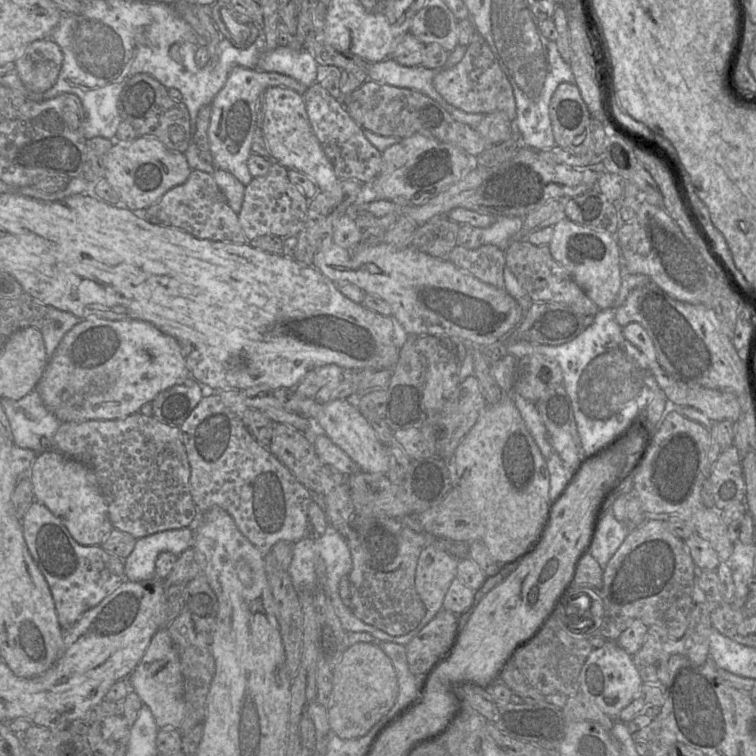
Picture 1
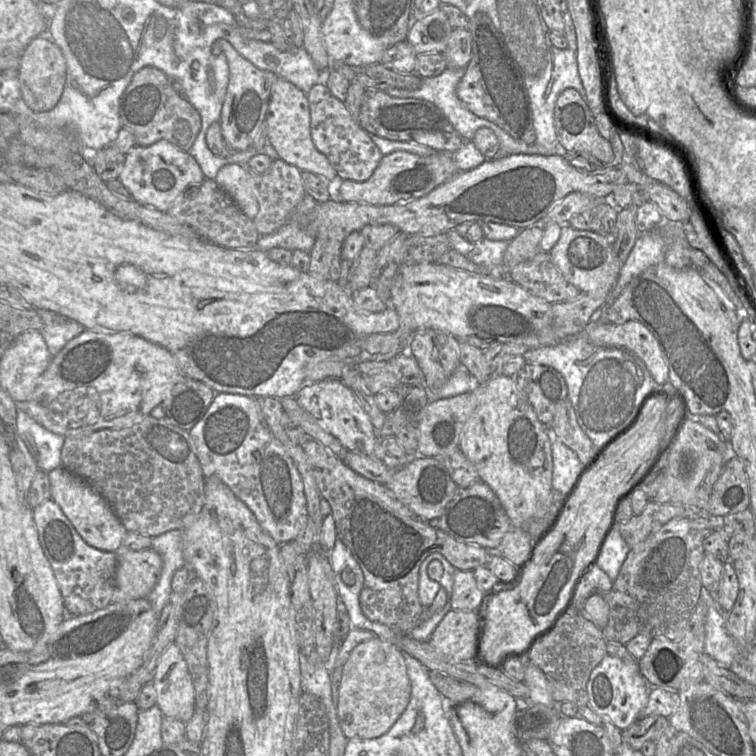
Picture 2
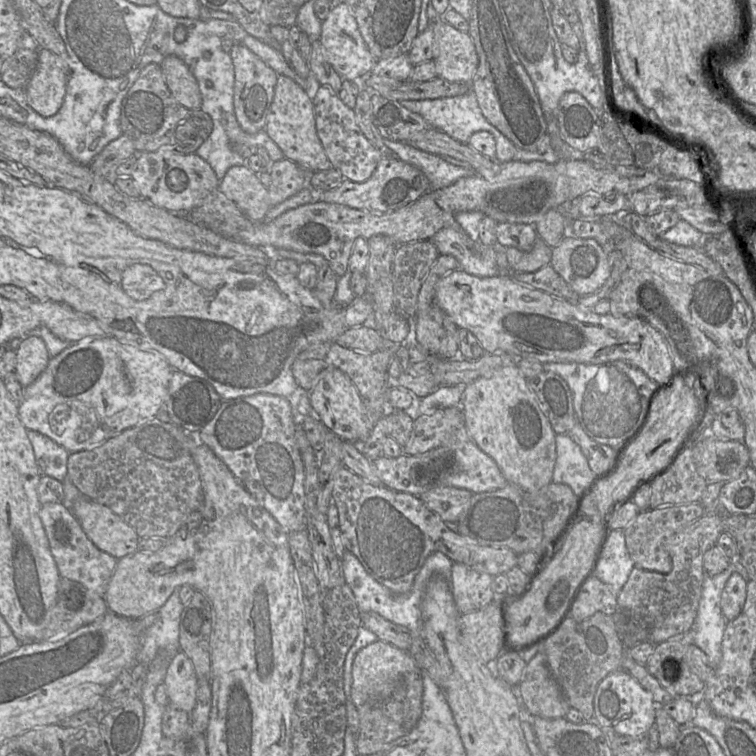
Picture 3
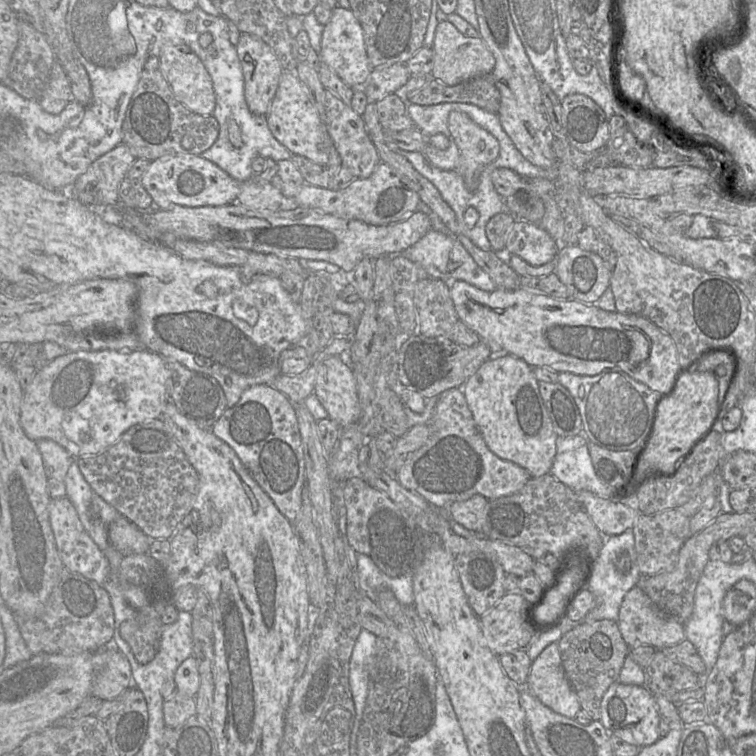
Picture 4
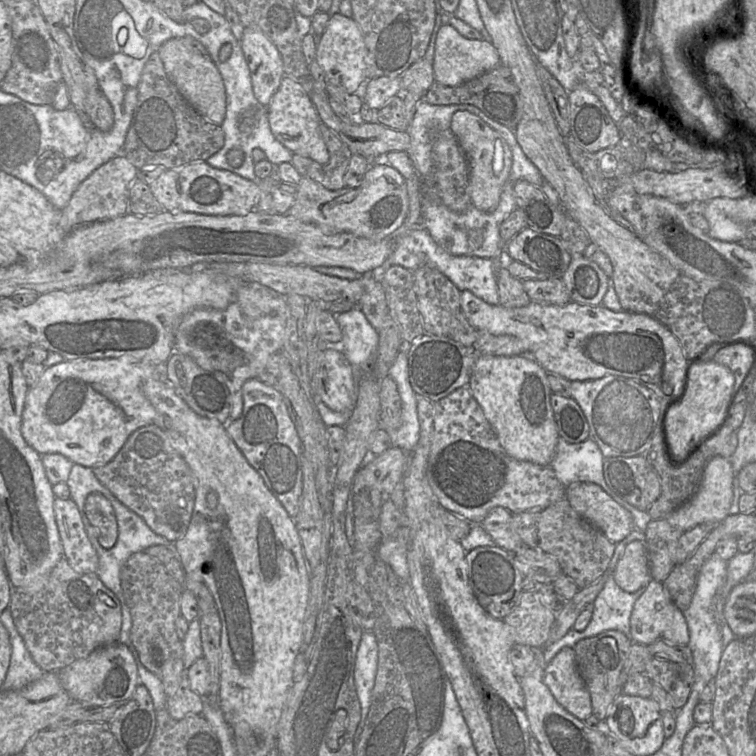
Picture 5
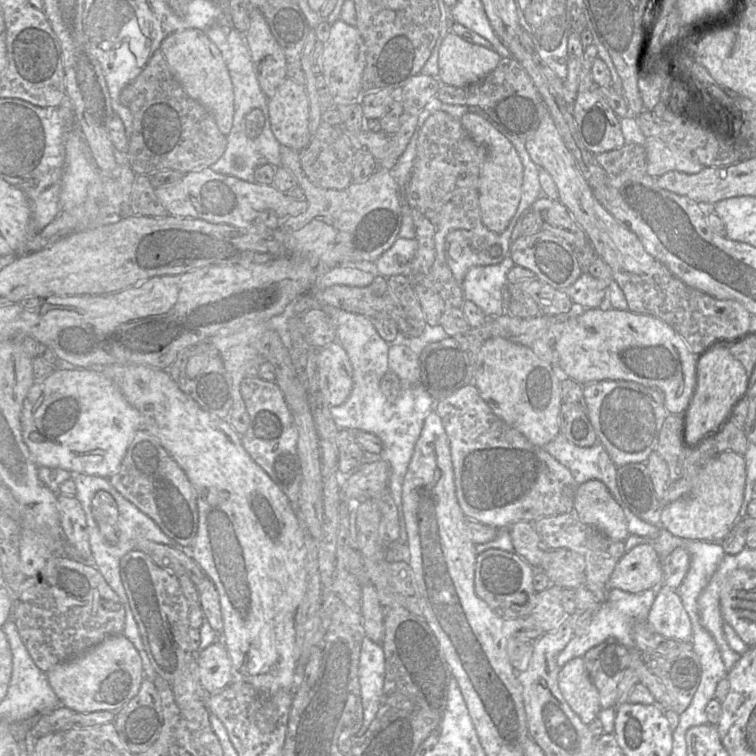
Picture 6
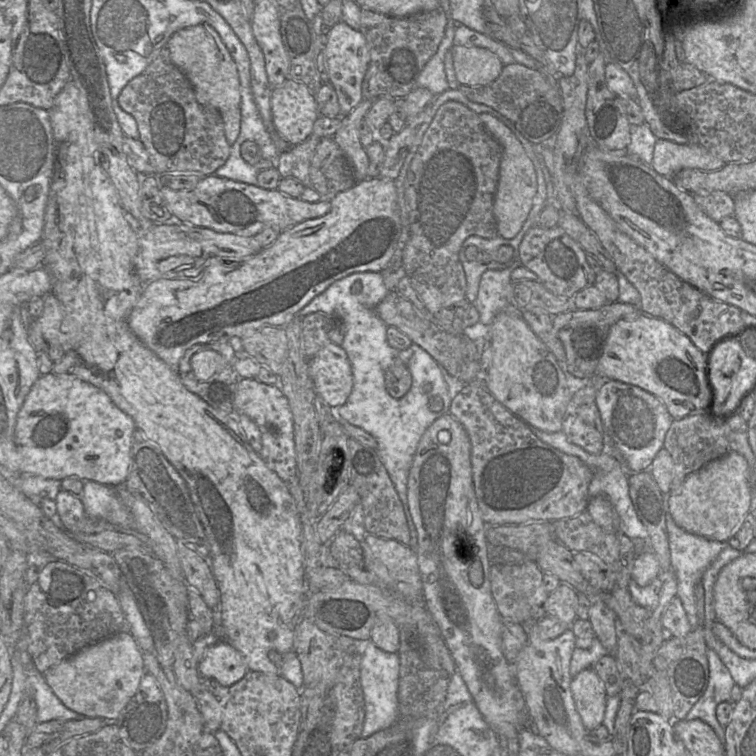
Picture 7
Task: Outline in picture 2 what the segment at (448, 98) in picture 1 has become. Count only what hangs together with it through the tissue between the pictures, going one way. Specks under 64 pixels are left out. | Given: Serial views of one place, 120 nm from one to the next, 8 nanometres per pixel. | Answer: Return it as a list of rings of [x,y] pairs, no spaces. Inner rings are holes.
[[[485,13],[468,18],[472,36],[471,60],[456,87],[462,104],[478,117],[493,122],[512,138],[526,144],[536,143],[533,115],[523,74],[513,59],[502,33]]]

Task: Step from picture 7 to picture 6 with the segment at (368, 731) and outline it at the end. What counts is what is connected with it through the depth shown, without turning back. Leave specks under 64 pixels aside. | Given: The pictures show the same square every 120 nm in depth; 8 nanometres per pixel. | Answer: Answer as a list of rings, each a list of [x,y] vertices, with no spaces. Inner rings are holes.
[[[364,637],[361,643],[358,679],[363,707],[363,722],[357,732],[362,736],[379,708],[385,677],[385,656],[380,644]]]

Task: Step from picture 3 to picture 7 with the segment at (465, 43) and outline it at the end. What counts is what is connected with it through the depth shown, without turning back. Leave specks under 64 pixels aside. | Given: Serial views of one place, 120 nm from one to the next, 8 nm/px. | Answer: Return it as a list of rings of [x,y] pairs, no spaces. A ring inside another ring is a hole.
[[[455,46],[450,49],[456,78],[463,86],[485,86],[496,80],[503,69],[496,54],[485,48]]]

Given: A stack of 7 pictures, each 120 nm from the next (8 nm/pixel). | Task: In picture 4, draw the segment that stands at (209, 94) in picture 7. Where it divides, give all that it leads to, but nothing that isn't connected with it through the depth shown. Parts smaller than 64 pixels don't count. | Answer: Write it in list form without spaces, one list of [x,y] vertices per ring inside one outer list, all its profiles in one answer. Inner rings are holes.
[[[184,44],[168,45],[162,48],[158,58],[161,63],[161,70],[177,100],[195,113],[213,115],[216,96],[212,78],[201,59],[191,48]]]

